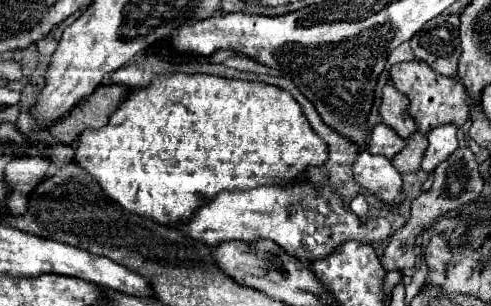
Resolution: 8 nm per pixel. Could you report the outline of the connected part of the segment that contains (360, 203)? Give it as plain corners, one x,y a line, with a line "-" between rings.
359,194
359,196
351,202
349,208
353,208
353,212
355,212
359,218
367,218
367,214
369,214
369,204
367,204
367,200
365,200
363,194

